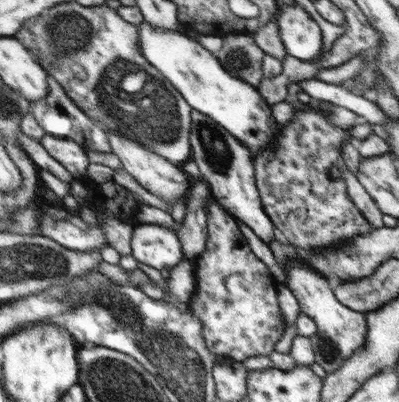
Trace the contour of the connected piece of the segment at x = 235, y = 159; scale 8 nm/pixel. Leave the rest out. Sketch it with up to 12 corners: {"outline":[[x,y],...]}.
{"outline":[[193,110],[192,160],[214,201],[262,242],[262,205],[256,154]]}

